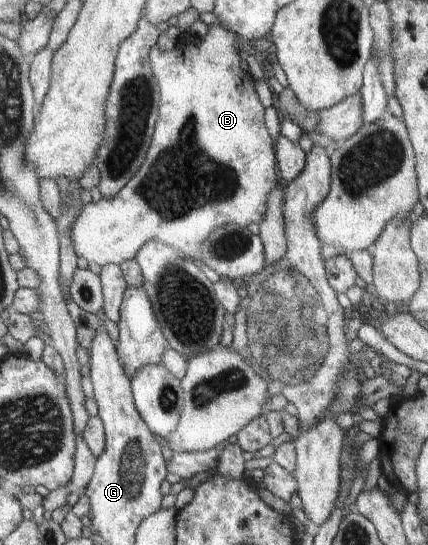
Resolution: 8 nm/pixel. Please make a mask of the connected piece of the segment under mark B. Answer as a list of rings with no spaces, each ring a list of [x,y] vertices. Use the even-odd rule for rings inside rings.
[[[209,24],[208,31],[204,37],[195,35],[193,32],[181,33],[171,50],[161,50],[157,45],[151,48],[151,52],[149,52],[149,66],[151,66],[159,86],[160,101],[157,111],[157,126],[154,128],[150,147],[136,175],[131,177],[131,180],[119,191],[117,196],[113,196],[111,200],[102,198],[97,203],[89,202],[89,204],[82,207],[77,220],[71,226],[71,240],[73,240],[75,256],[85,258],[89,264],[94,262],[100,266],[105,266],[105,264],[120,265],[122,262],[134,259],[135,254],[139,252],[139,248],[143,244],[147,244],[149,240],[159,240],[159,242],[175,248],[177,253],[183,252],[186,258],[192,260],[197,258],[199,246],[209,238],[209,235],[215,228],[227,224],[247,227],[249,224],[259,224],[264,219],[264,214],[267,212],[267,196],[278,185],[277,172],[275,172],[275,166],[277,166],[275,141],[269,135],[267,127],[265,127],[265,107],[263,107],[255,92],[255,80],[248,71],[244,71],[241,68],[240,60],[237,36],[232,32],[227,32],[227,30],[217,24]]]

